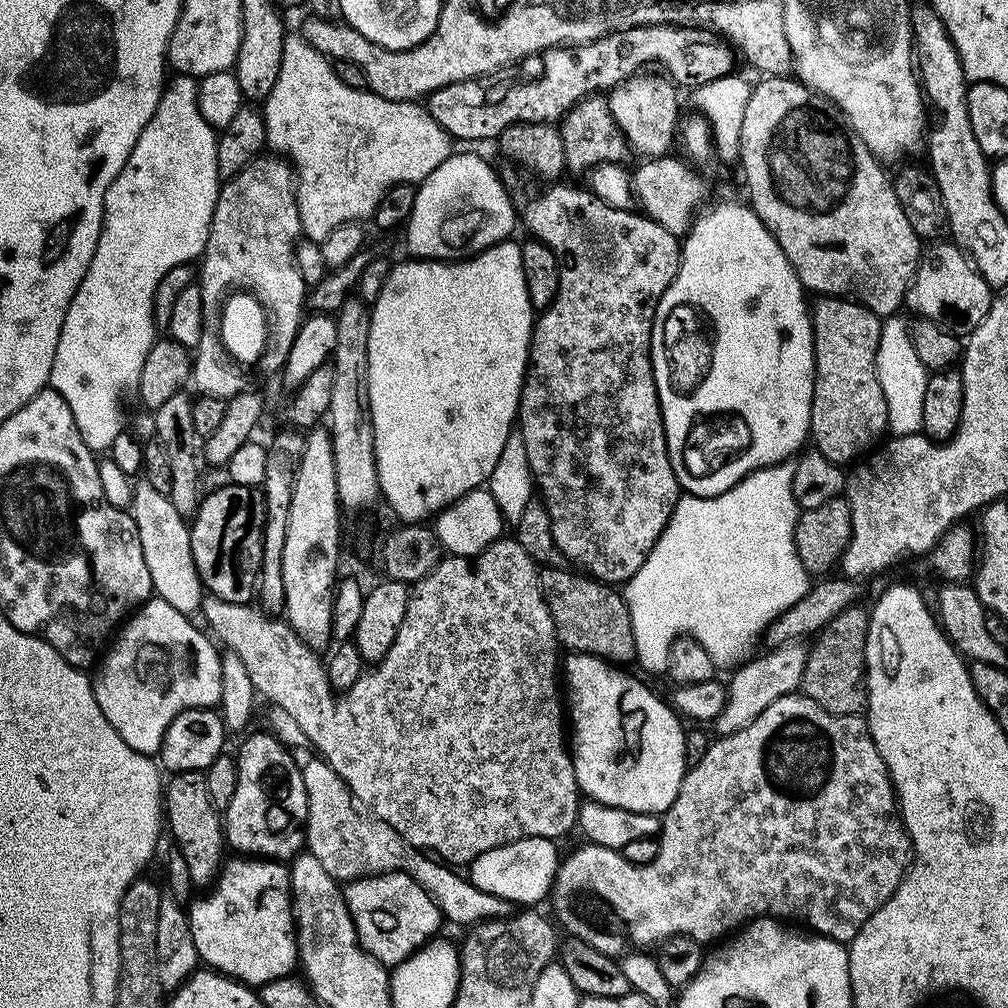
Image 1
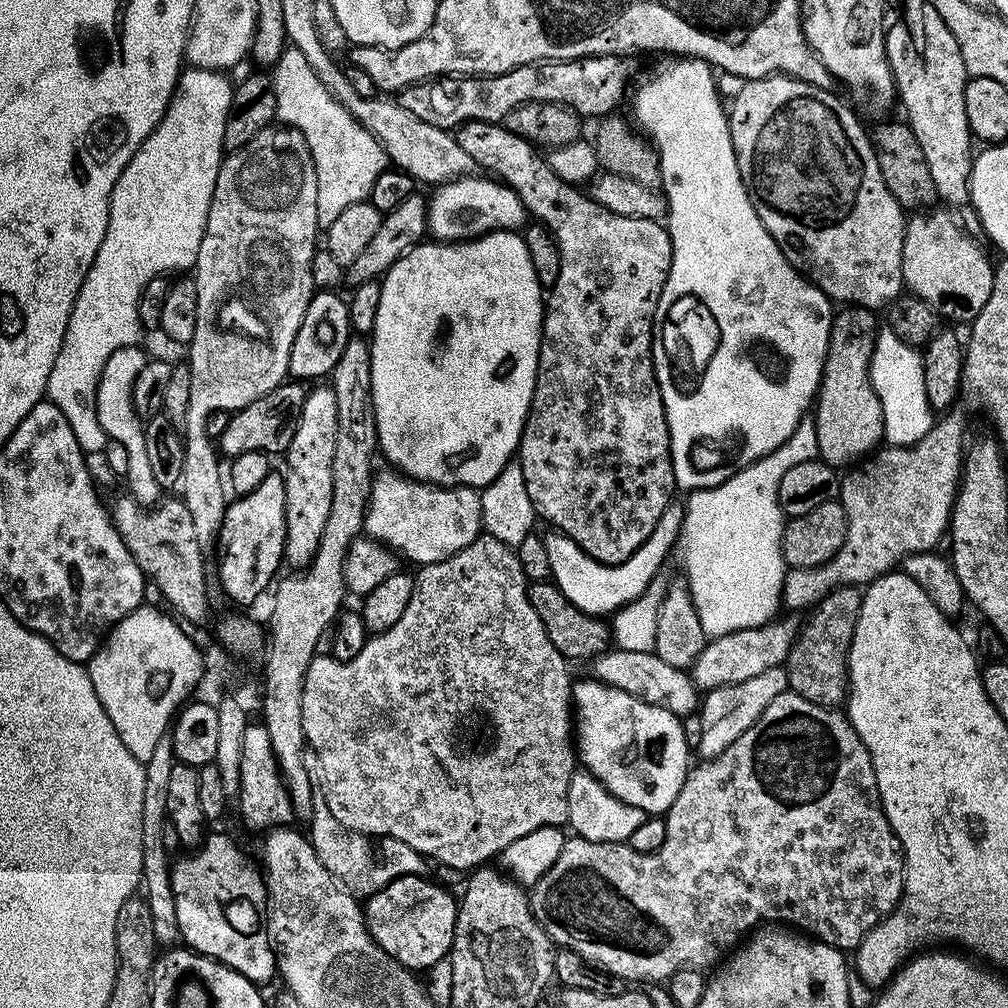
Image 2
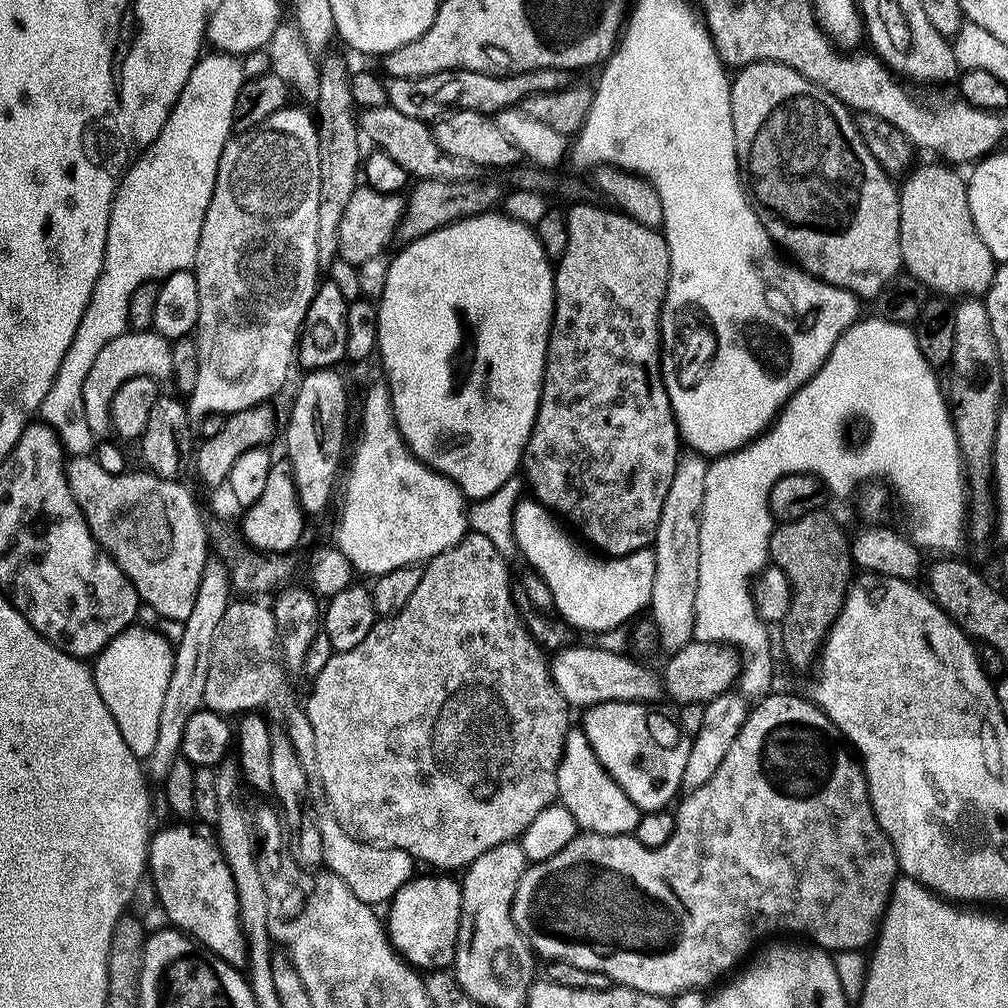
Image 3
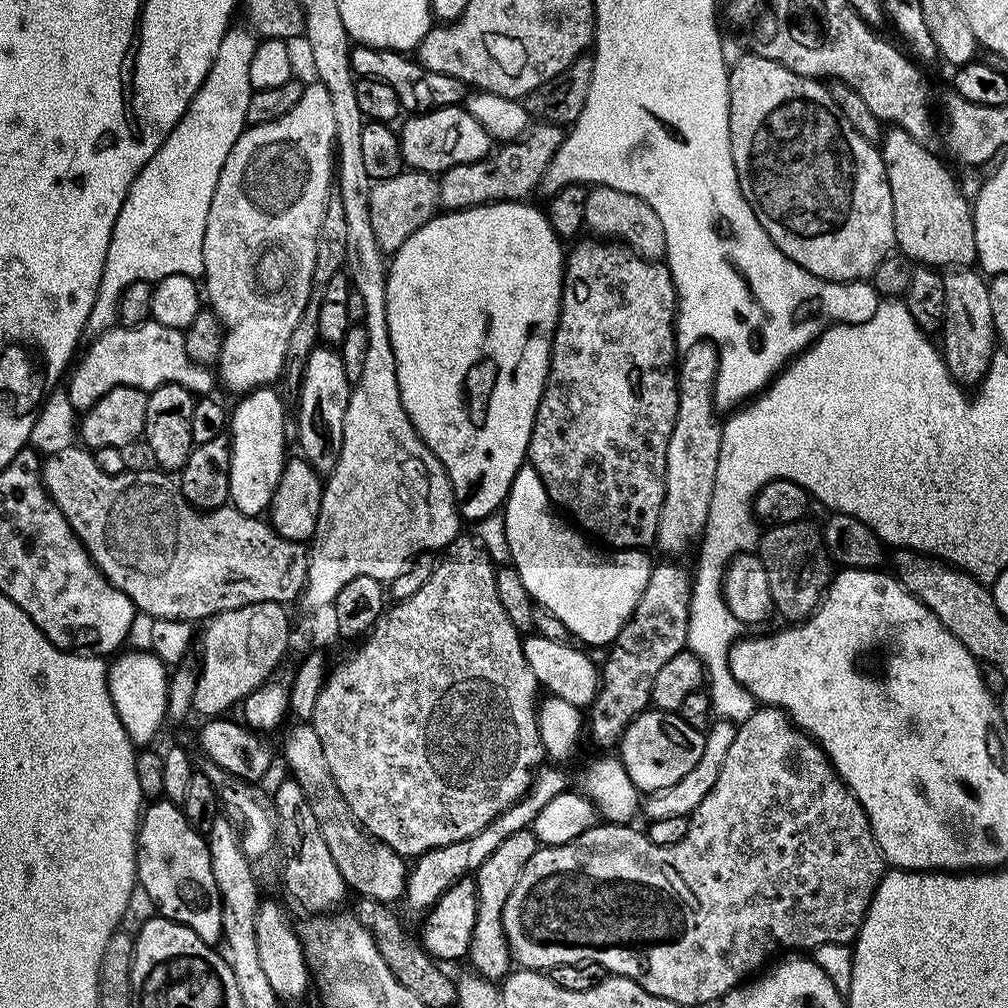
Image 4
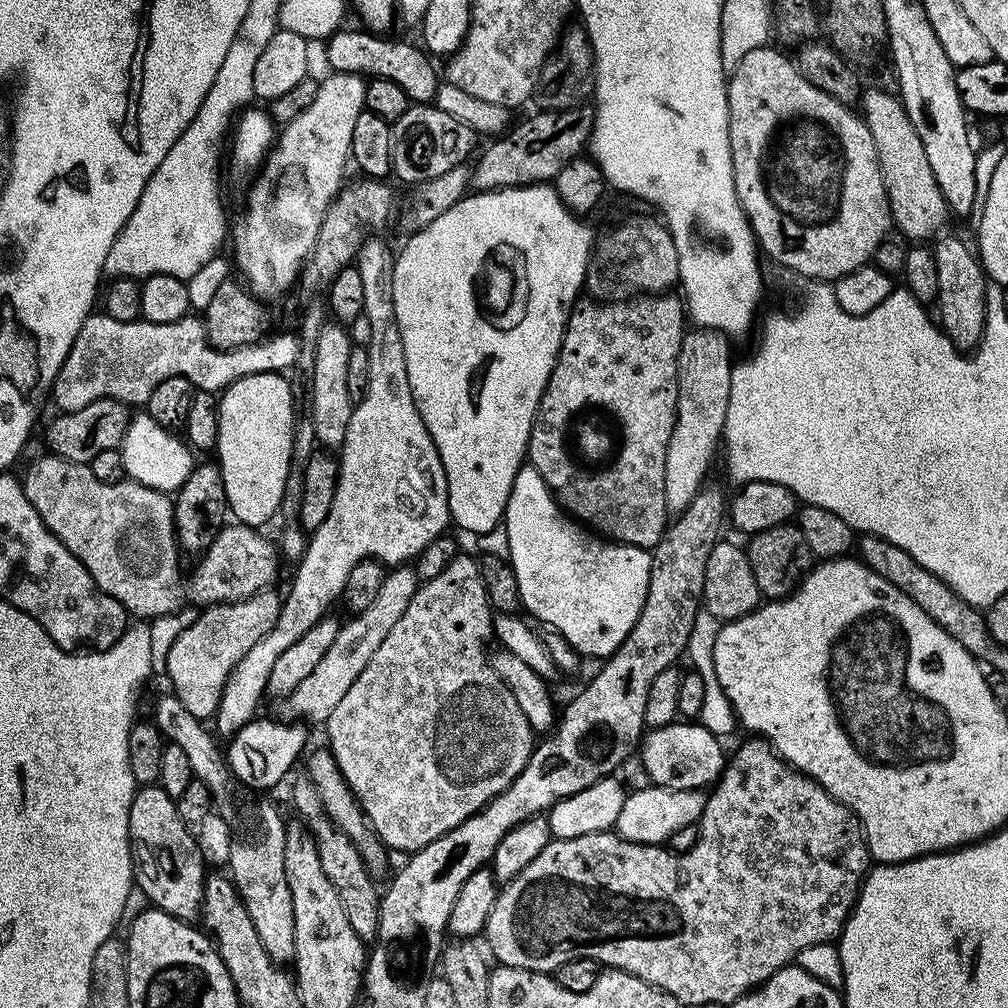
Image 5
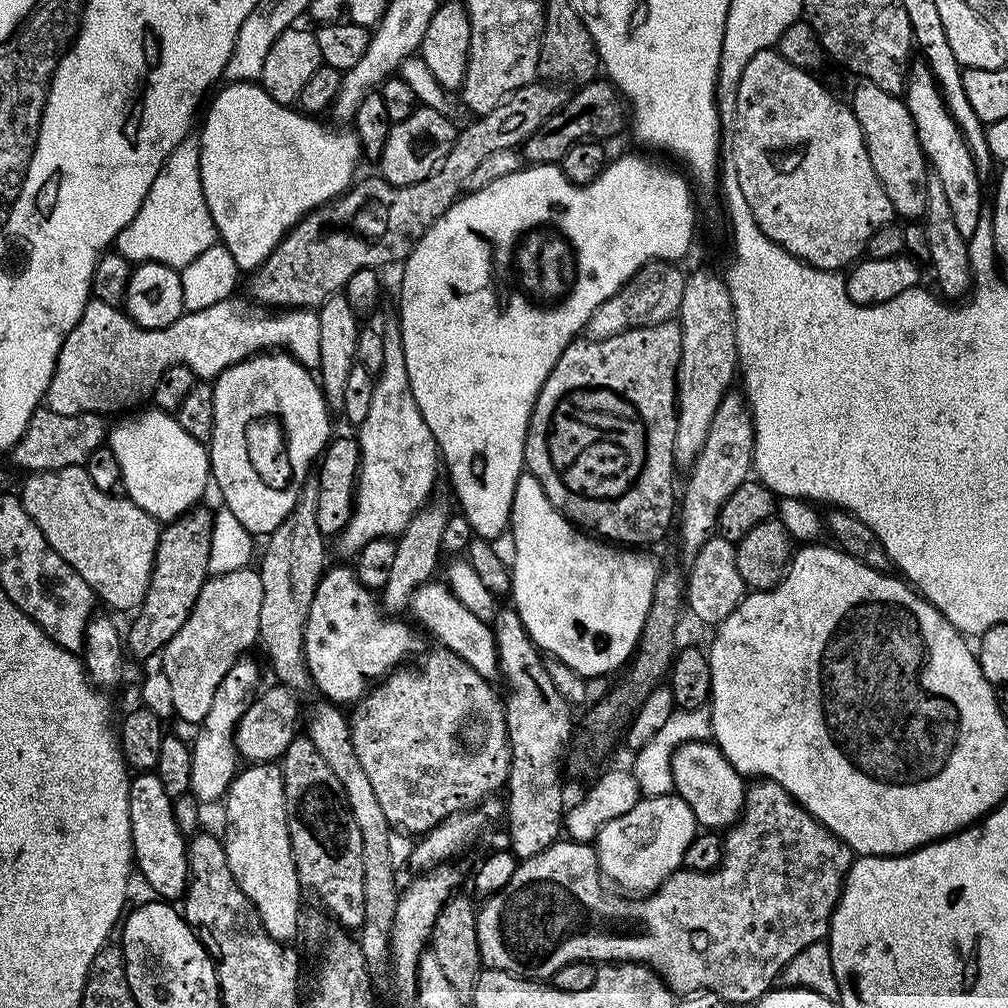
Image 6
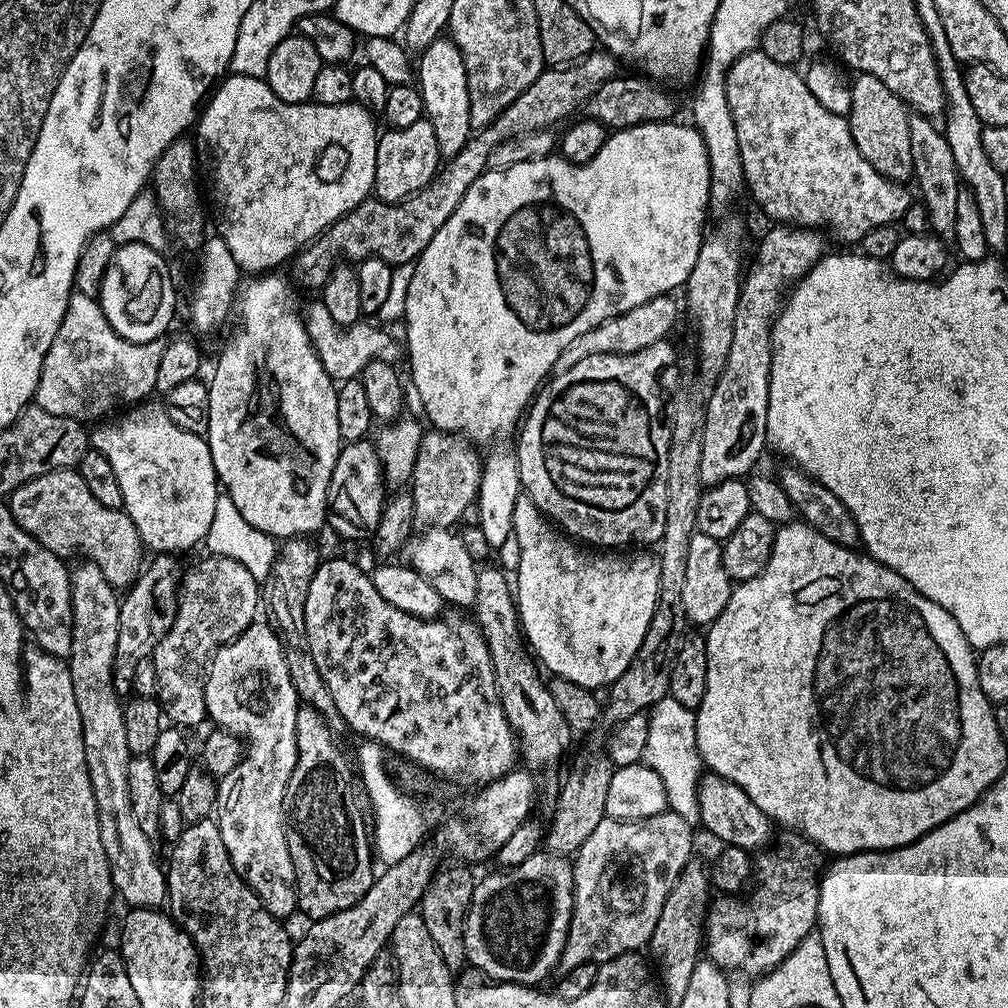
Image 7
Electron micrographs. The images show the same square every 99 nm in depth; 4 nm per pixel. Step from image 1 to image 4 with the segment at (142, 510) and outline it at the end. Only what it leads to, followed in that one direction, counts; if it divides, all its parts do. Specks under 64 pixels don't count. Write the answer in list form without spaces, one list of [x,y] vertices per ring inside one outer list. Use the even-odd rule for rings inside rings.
[[[145,322],[139,324],[137,328],[113,326],[107,332],[95,337],[91,343],[88,349],[87,347],[83,349],[84,357],[82,352],[67,377],[68,397],[80,414],[93,408],[98,398],[102,398],[102,394],[123,384],[144,382],[140,380],[184,382],[194,371],[194,365],[186,354],[183,331],[178,328],[162,326],[155,322]]]

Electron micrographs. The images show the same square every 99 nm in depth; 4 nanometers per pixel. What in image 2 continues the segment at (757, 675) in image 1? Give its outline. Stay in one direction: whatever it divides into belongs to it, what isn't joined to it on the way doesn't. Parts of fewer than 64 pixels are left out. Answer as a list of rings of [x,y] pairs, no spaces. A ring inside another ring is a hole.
[[[783,667],[771,668],[766,670],[766,674],[760,674],[758,677],[749,678],[744,682],[735,682],[734,685],[724,685],[721,688],[710,689],[703,697],[699,705],[698,714],[702,718],[702,739],[695,751],[700,755],[701,761],[713,760],[726,746],[734,746],[754,722],[778,698],[778,694],[789,691],[787,674]]]

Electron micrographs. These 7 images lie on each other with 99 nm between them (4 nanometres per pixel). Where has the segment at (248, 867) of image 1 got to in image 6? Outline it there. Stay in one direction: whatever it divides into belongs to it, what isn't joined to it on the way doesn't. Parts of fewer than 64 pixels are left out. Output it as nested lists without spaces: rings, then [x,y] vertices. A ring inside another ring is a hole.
[[[155,771],[142,772],[129,779],[128,813],[134,864],[138,872],[140,868],[145,882],[156,891],[153,893],[165,902],[179,901],[188,886],[188,845],[174,822],[173,799],[166,794]]]

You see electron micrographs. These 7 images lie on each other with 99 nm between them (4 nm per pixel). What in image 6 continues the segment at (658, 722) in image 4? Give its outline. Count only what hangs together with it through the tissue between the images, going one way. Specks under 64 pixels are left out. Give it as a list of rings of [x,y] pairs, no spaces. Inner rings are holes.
[[[708,740],[686,742],[672,755],[670,775],[675,795],[680,796],[694,810],[697,825],[704,830],[724,830],[736,823],[744,811],[745,777],[722,754],[715,743]]]

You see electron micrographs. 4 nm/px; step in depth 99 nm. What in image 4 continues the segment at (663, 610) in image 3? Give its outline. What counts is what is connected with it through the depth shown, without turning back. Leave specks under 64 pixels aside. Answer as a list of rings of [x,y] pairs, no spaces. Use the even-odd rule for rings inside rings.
[[[698,340],[678,360],[676,388],[680,392],[678,414],[670,442],[666,446],[666,474],[664,475],[664,501],[658,514],[656,531],[657,549],[669,552],[669,557],[680,558],[688,547],[695,545],[704,535],[710,514],[710,498],[714,494],[714,474],[718,474],[721,421],[716,421],[718,409],[714,403],[716,376],[720,372],[720,359],[716,345],[710,340]]]

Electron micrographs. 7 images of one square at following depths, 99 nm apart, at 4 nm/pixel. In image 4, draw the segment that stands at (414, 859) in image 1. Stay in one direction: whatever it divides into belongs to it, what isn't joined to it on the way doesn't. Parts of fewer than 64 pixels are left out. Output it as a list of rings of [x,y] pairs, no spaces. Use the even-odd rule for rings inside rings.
[[[290,736],[284,748],[284,756],[292,767],[291,779],[302,786],[306,798],[310,802],[310,810],[314,810],[314,818],[318,818],[318,826],[322,830],[322,838],[326,838],[326,846],[330,846],[330,855],[342,874],[345,885],[357,893],[357,897],[366,900],[377,900],[383,904],[399,901],[404,894],[404,885],[408,883],[409,865],[405,857],[395,852],[390,846],[372,839],[352,818],[334,778],[330,774],[330,766],[326,766],[326,758],[320,747],[318,737],[300,740]]]

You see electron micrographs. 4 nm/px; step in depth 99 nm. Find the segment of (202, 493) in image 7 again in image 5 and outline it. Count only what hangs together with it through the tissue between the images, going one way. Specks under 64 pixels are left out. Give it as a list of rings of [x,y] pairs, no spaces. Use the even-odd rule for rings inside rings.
[[[146,414],[133,415],[129,419],[119,450],[127,479],[137,480],[142,486],[150,486],[159,492],[175,493],[194,467],[194,453],[187,443],[175,431],[158,426],[158,422]]]

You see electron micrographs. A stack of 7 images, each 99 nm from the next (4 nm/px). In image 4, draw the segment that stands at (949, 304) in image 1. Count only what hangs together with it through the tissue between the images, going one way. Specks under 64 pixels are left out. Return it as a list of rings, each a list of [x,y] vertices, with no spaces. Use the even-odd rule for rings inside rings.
[[[893,126],[882,136],[882,155],[894,202],[896,248],[920,266],[975,265],[976,224],[972,221],[972,208],[947,166],[928,146]]]

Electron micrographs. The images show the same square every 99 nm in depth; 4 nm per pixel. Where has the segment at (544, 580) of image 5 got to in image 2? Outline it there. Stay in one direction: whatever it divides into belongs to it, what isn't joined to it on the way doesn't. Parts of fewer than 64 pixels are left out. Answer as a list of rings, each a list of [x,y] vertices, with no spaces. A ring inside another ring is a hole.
[[[673,502],[666,506],[666,510],[662,510],[662,518],[658,522],[658,526],[654,526],[654,534],[650,534],[650,538],[646,538],[646,542],[642,542],[642,546],[638,550],[634,550],[634,554],[630,554],[630,558],[626,558],[626,562],[621,564],[603,564],[594,558],[590,558],[590,554],[586,554],[569,536],[564,536],[560,532],[553,531],[544,536],[544,545],[546,546],[546,554],[550,558],[550,570],[552,571],[551,579],[560,587],[560,593],[575,606],[578,610],[582,610],[591,616],[601,618],[607,617],[609,614],[615,614],[631,602],[636,600],[647,588],[652,581],[661,575],[660,567],[664,564],[664,559],[668,556],[668,551],[673,551],[680,539],[680,529],[684,527],[684,510],[685,505],[679,502]]]

